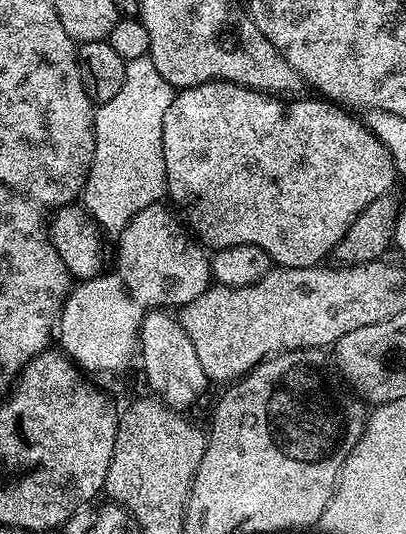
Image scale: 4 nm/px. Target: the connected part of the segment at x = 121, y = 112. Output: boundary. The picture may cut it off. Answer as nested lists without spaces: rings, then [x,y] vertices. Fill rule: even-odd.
[[[147,56],[127,62],[126,79],[122,79],[118,95],[95,110],[96,146],[82,204],[101,234],[119,238],[126,223],[130,223],[142,207],[155,205],[165,196],[168,180],[162,123],[173,96],[172,85],[158,75],[158,67],[154,67],[151,57]]]

